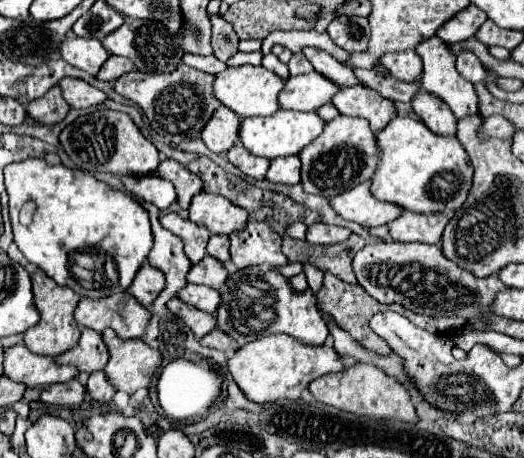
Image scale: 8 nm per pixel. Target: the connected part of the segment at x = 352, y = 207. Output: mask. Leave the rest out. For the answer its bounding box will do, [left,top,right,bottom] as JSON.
[330,181,402,229]

